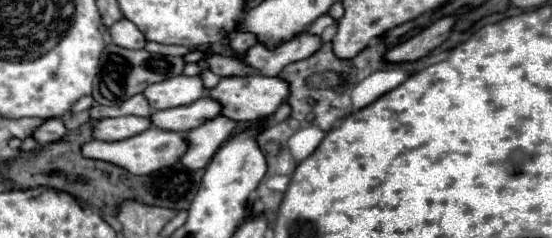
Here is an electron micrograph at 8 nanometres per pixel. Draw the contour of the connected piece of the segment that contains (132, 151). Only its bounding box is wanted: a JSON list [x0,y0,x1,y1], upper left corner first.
[82,127,188,175]

